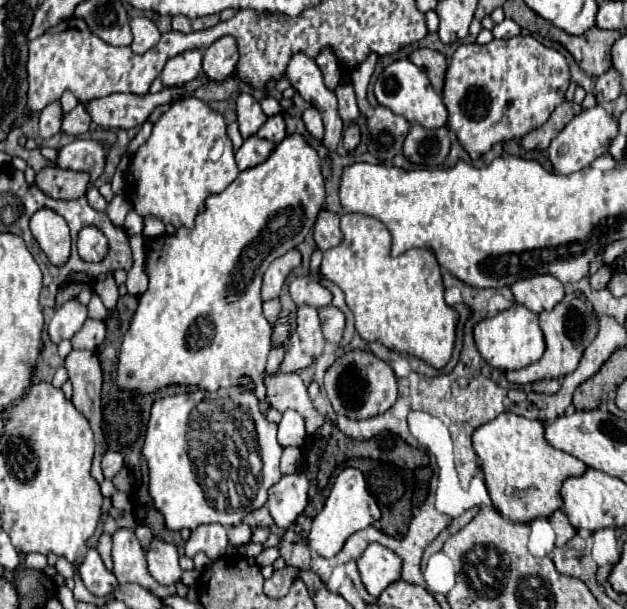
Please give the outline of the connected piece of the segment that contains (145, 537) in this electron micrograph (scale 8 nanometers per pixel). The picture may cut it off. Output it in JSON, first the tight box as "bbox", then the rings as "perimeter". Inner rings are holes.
{"bbox":[135,523,153,551],"perimeter":[[[139,523],[139,525],[137,525],[137,531],[135,531],[135,535],[137,535],[137,539],[141,541],[141,547],[143,547],[143,551],[147,551],[147,547],[151,545],[151,539],[153,539],[153,535],[151,535],[151,529],[149,529],[147,525]]]}

